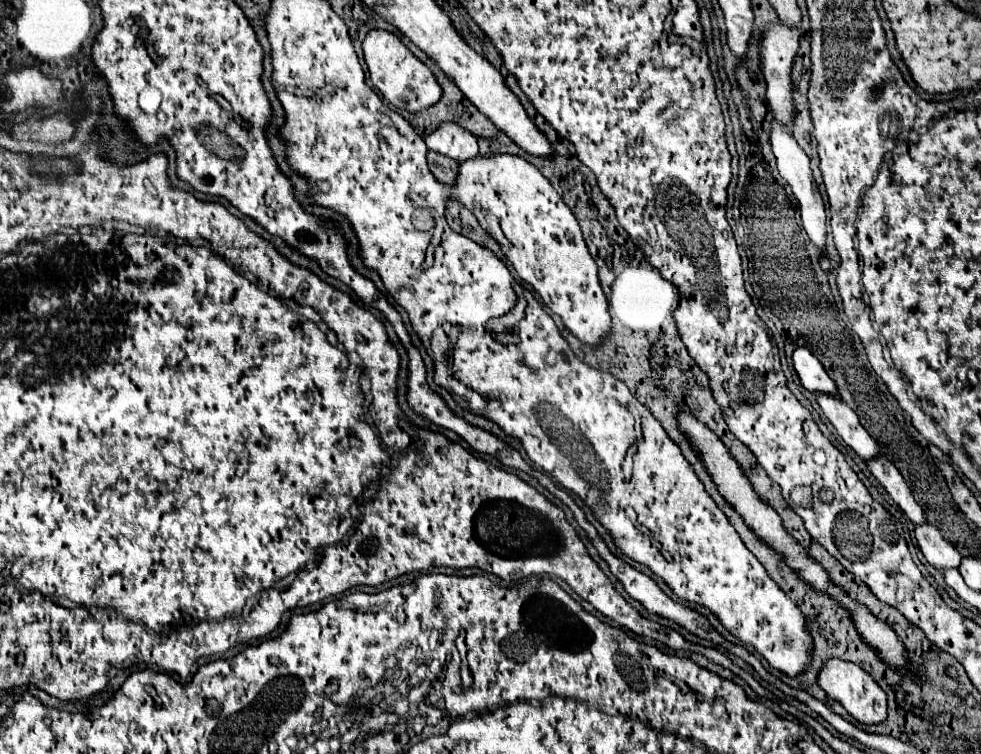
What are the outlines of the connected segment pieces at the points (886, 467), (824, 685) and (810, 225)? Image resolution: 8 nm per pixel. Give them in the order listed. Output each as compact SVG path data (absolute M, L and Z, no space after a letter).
M880 456L872 462L868 462L868 468L872 472L872 476L884 486L884 490L890 494L890 498L906 512L906 516L912 520L914 526L920 526L920 524L926 524L926 518L924 518L924 512L922 508L918 506L918 502L914 500L908 484L904 482L902 474L898 472L898 468L886 458L886 456Z
M830 656L828 660L822 662L816 682L832 700L840 702L848 713L852 714L852 718L856 718L858 722L880 724L886 720L886 692L858 664Z
M772 126L772 136L770 136L770 142L772 142L772 152L778 160L778 172L780 176L790 184L794 196L798 198L800 202L800 212L802 212L802 224L804 224L804 230L806 234L810 236L810 240L814 242L816 250L818 252L824 252L826 250L826 212L824 212L824 202L822 202L822 196L818 192L818 184L814 182L814 176L812 176L812 170L810 170L810 158L804 154L804 150L796 144L794 136L786 130L782 130L780 126Z

